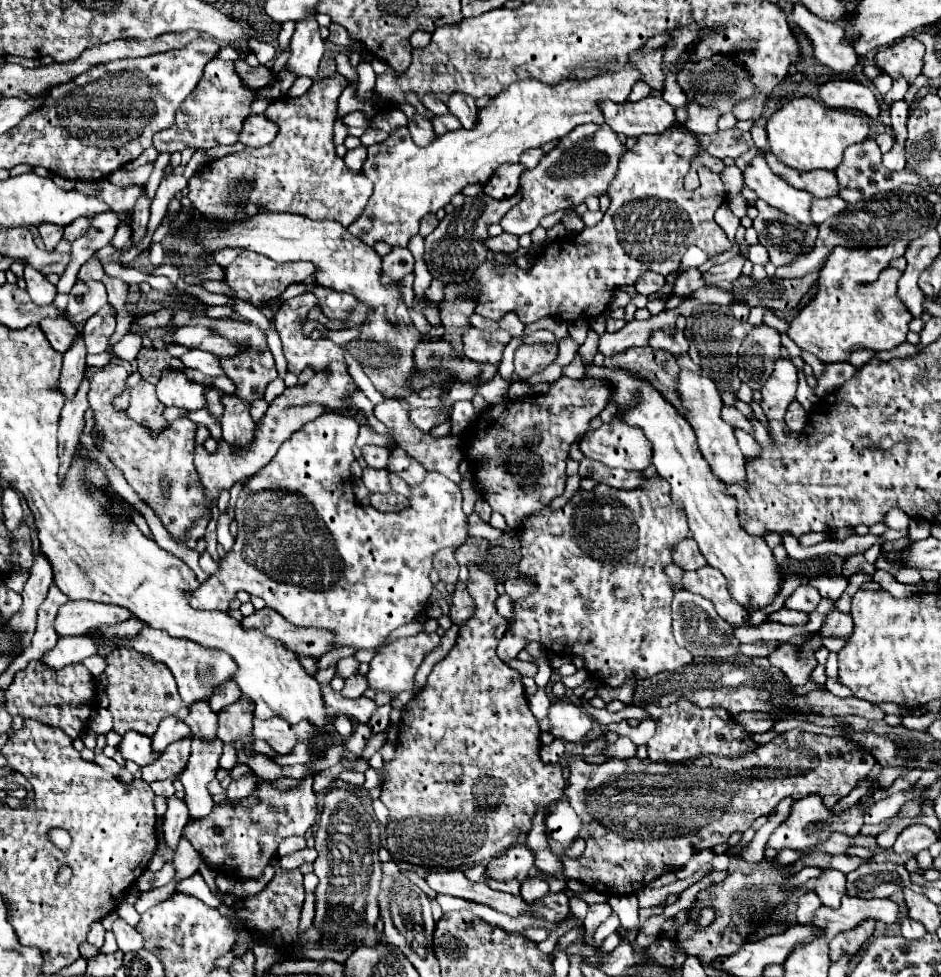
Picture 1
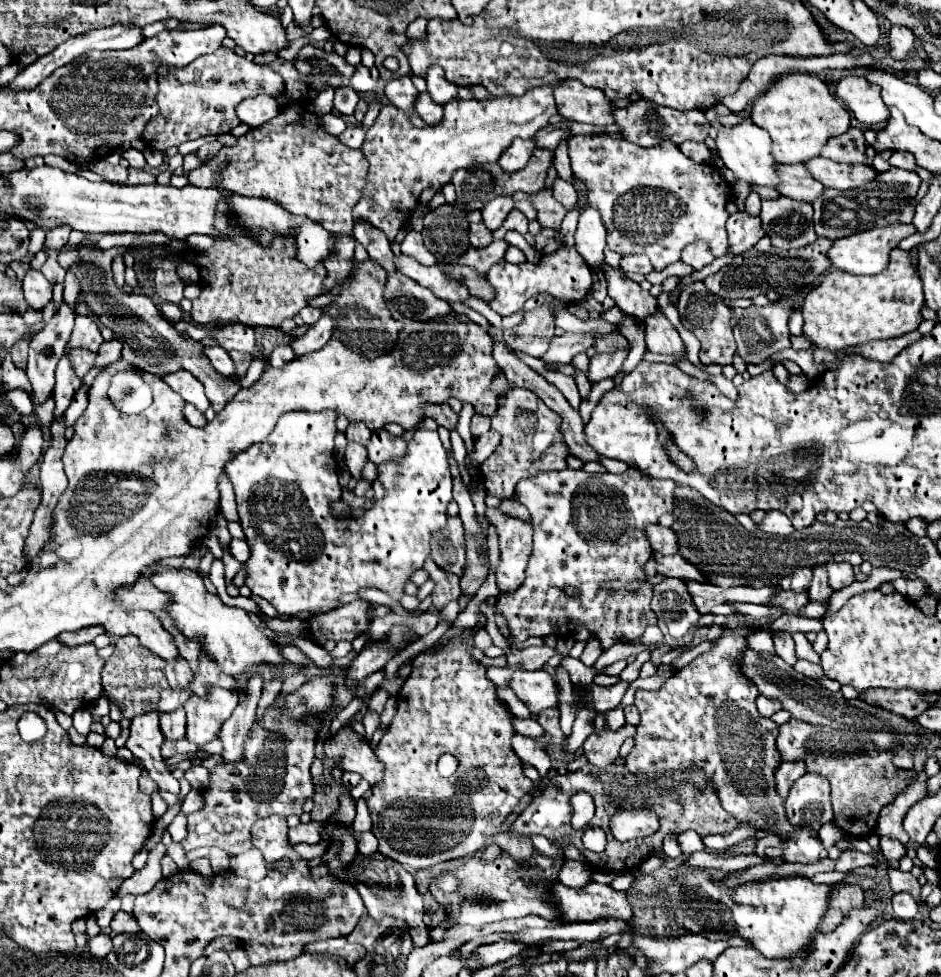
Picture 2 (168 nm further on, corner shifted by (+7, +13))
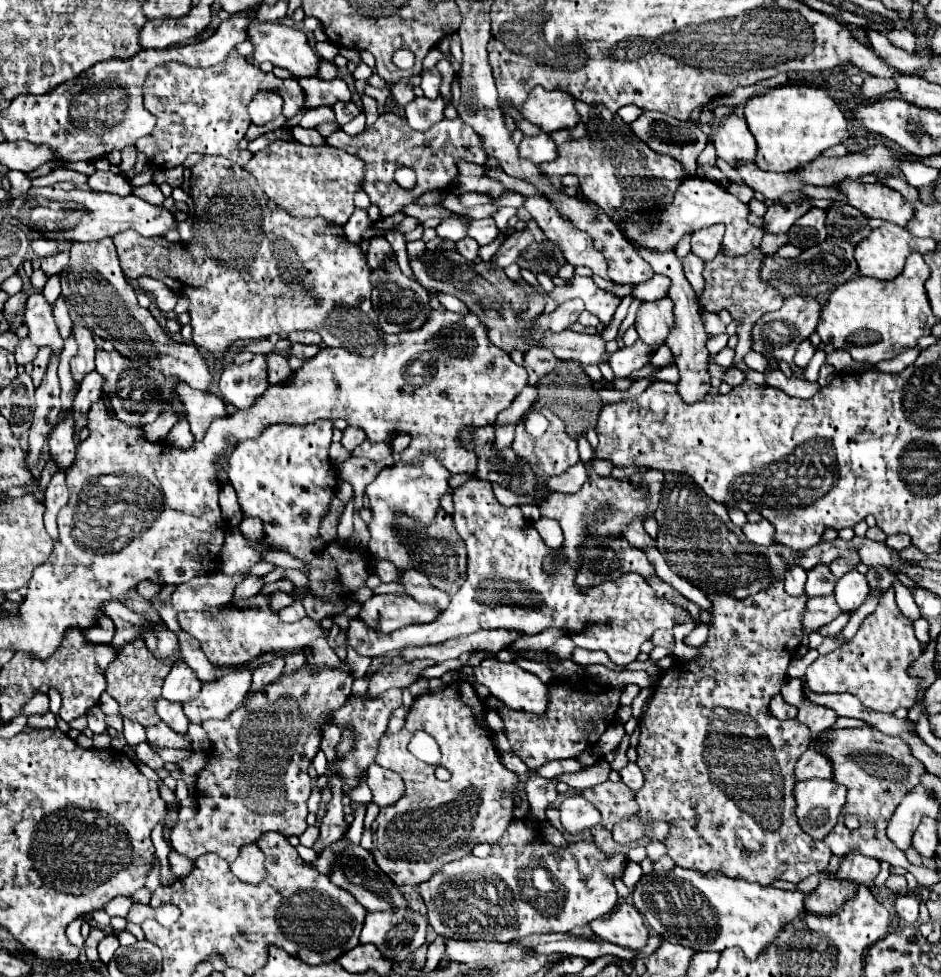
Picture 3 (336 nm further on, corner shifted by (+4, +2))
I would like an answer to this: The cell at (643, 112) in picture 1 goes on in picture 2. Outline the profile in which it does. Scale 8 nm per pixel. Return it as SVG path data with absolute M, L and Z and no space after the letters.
M567 78L555 84L555 104L557 112L573 122L587 124L613 124L609 98L601 90L589 88L575 78Z

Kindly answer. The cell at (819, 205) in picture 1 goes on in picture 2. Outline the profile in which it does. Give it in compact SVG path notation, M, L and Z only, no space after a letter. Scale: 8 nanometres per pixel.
M775 164L775 170L779 174L777 190L781 196L813 202L823 192L823 186L811 176L805 164Z

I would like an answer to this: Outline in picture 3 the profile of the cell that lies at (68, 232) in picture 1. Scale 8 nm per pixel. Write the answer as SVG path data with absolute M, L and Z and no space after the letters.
M60 249L58 253L42 259L42 271L46 275L56 275L56 273L60 273L66 267L66 263L68 263L68 251Z

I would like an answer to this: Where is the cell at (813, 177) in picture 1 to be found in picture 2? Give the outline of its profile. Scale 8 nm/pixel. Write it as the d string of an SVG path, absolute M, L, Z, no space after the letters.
M811 158L807 162L807 168L813 174L813 178L821 182L825 188L837 188L837 190L859 188L877 178L877 172L871 166L839 164L829 158Z

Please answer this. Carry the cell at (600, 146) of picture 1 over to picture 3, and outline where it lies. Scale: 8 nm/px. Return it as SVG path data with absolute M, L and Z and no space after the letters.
M492 217L482 219L482 221L472 221L472 225L468 229L468 237L476 239L480 245L488 245L498 237L498 227Z

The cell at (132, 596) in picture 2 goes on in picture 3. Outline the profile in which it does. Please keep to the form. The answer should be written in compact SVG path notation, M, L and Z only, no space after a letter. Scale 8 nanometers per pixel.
M248 571L236 573L232 577L216 573L216 575L202 575L194 577L190 583L182 583L170 597L172 607L180 611L202 611L206 605L218 607L228 605L232 599L234 587L244 579Z

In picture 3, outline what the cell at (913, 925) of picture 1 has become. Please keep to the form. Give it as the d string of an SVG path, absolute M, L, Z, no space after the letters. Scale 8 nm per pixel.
M916 895L896 897L896 913L900 919L904 919L908 923L918 921L918 905L920 905L920 897L916 897Z

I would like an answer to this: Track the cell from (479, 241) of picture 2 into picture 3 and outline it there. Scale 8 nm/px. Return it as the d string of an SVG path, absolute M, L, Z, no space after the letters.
M466 237L466 239L460 239L460 241L456 243L456 249L458 249L458 253L460 253L462 257L466 257L468 261L474 261L474 259L478 257L478 249L480 249L480 245L474 243L474 239Z

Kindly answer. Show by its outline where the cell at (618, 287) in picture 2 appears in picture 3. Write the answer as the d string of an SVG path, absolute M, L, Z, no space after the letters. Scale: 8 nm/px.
M528 197L524 207L544 231L546 239L562 251L568 263L586 265L594 275L610 281L610 277L606 275L606 257L594 247L594 243L590 243L590 235L578 231L578 227L570 227L570 223L566 223L566 219L558 215L558 209L546 197Z

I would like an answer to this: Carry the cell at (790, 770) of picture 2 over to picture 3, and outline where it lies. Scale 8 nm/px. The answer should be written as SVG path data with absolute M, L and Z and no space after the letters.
M810 747L796 763L794 769L796 781L808 781L808 779L830 779L832 777L832 765L830 761L818 751L818 747Z

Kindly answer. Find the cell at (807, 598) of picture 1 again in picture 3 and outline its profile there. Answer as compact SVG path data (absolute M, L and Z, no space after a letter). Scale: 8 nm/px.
M790 567L786 571L786 593L788 595L804 595L806 585L806 571L802 567Z

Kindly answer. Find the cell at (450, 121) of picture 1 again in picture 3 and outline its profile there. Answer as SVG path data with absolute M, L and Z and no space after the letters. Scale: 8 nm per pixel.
M414 99L406 105L406 119L414 131L428 131L434 123L444 119L444 101L442 99Z

